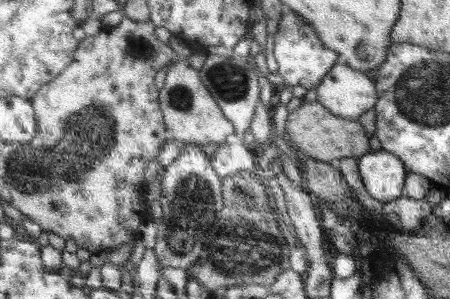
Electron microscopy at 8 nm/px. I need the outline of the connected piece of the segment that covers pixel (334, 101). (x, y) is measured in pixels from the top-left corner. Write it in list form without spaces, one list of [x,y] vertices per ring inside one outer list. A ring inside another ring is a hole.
[[[343,62],[334,65],[315,88],[317,100],[331,113],[353,120],[378,101],[377,85],[363,72]]]

